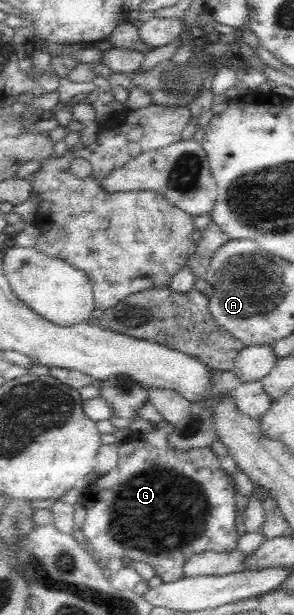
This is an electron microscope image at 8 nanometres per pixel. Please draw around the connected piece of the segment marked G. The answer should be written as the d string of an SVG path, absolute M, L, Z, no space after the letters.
M159 422L154 425L152 430L143 433L132 433L130 440L119 445L118 462L114 468L110 469L105 475L98 477L96 486L90 488L90 500L83 504L86 506L86 518L84 526L81 528L86 541L94 548L95 562L98 567L104 567L111 558L121 558L127 556L128 560L143 560L144 564L152 566L152 572L156 576L160 576L160 580L166 583L180 580L185 576L184 566L193 557L204 553L229 553L237 548L239 541L238 531L236 527L236 500L234 499L234 491L229 475L220 466L218 455L212 450L211 446L197 448L193 452L185 451L182 448L176 448L169 443L174 425L167 422Z

